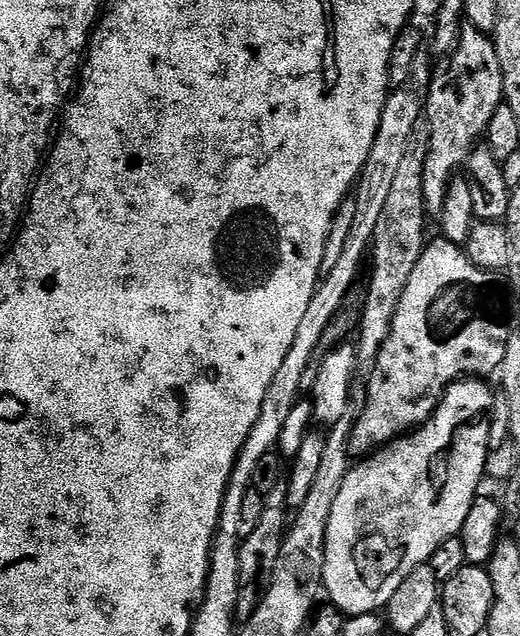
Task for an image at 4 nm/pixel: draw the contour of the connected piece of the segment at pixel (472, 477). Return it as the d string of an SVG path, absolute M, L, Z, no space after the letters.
M468 377L463 381L457 381L444 392L444 399L438 405L438 409L420 427L415 428L411 433L405 433L399 439L393 439L386 447L380 448L367 461L351 468L342 481L342 489L338 489L338 498L334 500L334 510L330 512L330 525L326 525L326 569L324 570L324 591L329 595L331 606L343 611L345 616L365 615L371 611L379 612L387 608L390 597L394 597L394 592L414 569L425 566L431 560L432 555L442 545L442 541L459 536L462 525L466 521L466 513L470 513L470 505L478 498L476 491L480 487L480 482L485 482L486 468L488 465L490 437L490 425L492 424L492 410L494 409L494 397L497 392L487 387L485 380L480 377Z

